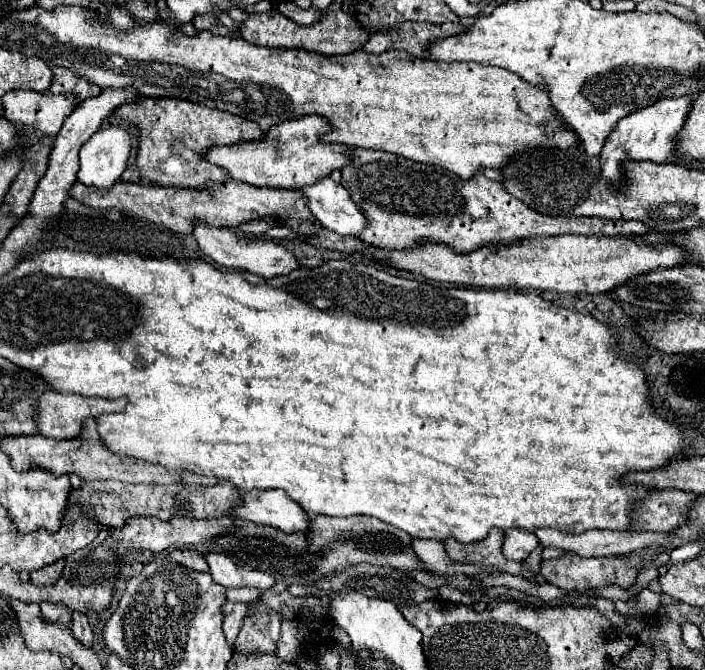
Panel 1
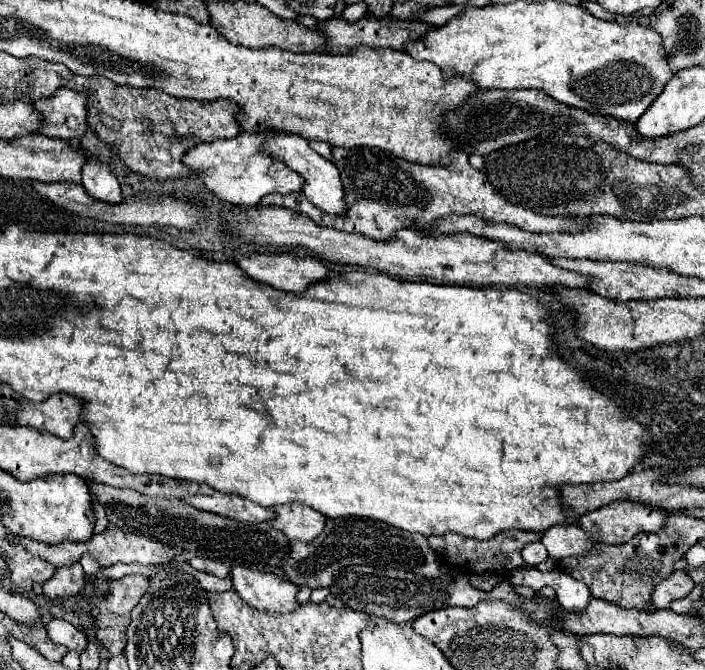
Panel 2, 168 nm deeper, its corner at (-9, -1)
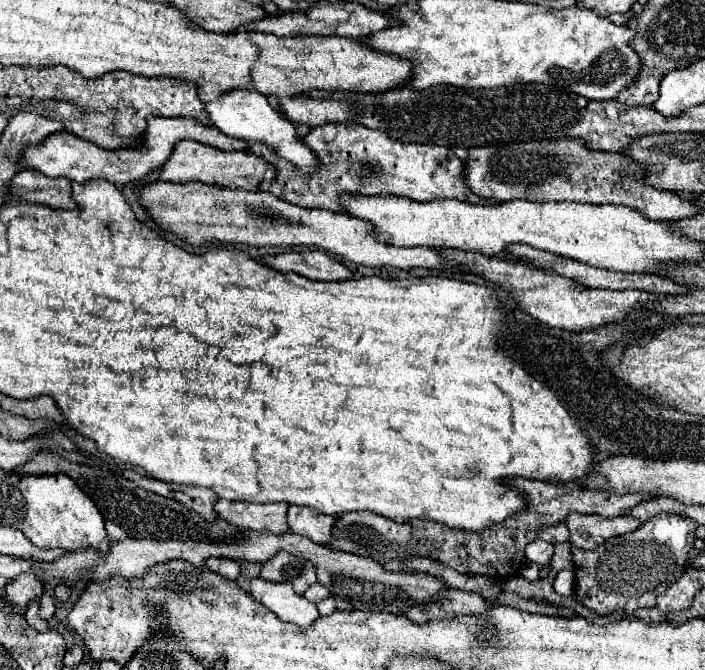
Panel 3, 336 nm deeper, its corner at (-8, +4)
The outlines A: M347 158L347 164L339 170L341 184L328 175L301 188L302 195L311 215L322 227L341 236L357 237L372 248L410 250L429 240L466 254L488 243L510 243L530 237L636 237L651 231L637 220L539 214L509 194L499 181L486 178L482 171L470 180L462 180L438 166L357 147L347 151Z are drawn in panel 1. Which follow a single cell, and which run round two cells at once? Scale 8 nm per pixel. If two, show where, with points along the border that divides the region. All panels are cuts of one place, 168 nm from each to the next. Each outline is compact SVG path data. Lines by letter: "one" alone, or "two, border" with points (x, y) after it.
A: two, border (340, 184), (345, 188), (349, 197), (365, 218), (365, 226), (357, 237)

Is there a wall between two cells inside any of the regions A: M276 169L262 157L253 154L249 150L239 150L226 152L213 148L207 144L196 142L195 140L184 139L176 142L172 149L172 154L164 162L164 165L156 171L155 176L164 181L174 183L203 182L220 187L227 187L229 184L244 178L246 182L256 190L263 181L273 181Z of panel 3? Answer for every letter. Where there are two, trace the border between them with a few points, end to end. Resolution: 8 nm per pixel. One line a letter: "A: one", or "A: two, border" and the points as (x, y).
A: one

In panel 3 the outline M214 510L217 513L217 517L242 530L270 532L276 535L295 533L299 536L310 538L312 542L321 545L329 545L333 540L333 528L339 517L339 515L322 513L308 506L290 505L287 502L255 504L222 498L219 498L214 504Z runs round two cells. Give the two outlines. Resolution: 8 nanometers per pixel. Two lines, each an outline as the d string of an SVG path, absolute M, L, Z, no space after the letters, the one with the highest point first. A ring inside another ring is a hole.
M219 498L214 504L214 510L217 517L242 530L281 535L291 533L287 522L289 506L287 502L255 504Z
M291 505L287 522L291 533L310 538L312 542L329 545L333 540L333 528L339 515L326 514L308 506Z

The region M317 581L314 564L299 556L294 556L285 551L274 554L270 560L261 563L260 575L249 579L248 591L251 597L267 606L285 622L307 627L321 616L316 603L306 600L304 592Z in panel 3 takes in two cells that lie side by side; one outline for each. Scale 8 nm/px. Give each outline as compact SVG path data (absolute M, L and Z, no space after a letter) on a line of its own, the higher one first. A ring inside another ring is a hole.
M285 551L277 552L270 560L261 563L259 577L267 582L288 583L298 595L304 595L317 581L314 564Z
M262 577L249 579L248 589L251 597L267 606L285 622L307 627L321 616L316 603L294 592L288 583L267 582Z

